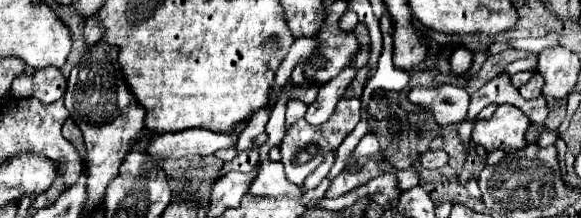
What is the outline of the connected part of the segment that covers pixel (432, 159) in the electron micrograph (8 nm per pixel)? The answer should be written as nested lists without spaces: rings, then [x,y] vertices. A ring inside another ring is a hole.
[[[444,150],[427,151],[420,157],[420,162],[427,169],[439,169],[448,163],[449,157]]]

